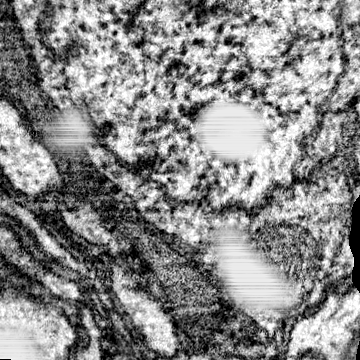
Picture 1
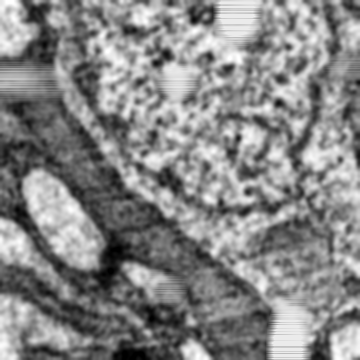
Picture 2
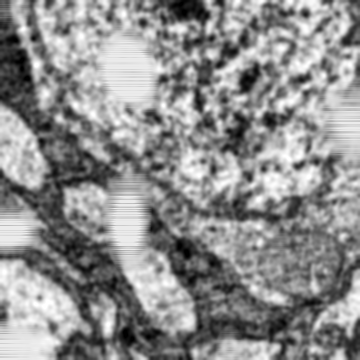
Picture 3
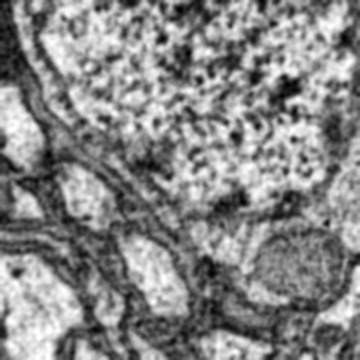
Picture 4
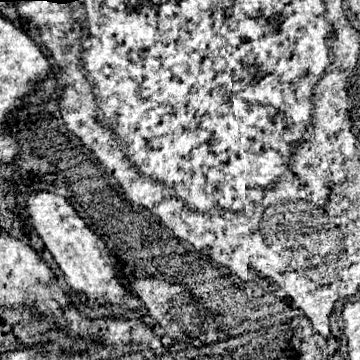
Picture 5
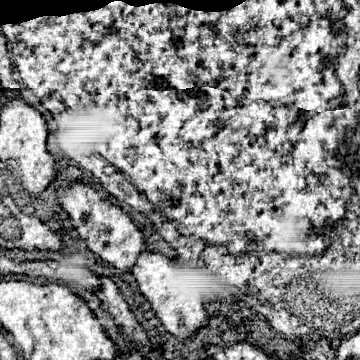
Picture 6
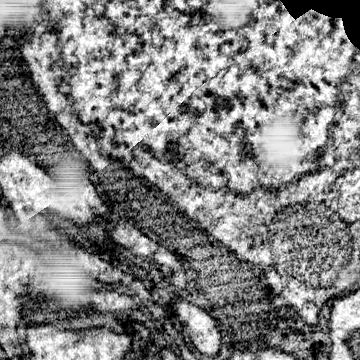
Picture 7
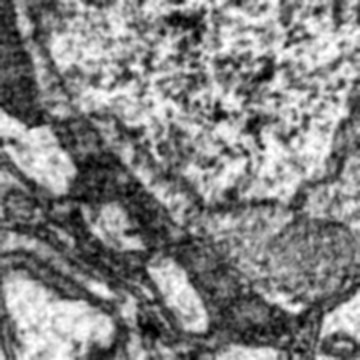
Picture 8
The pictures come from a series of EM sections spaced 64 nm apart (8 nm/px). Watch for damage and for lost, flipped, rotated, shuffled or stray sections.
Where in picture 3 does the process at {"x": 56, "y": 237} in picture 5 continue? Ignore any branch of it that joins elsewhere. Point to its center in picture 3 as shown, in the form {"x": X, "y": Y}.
{"x": 13, "y": 148}

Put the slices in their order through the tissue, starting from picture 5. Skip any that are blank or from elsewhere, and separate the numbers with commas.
5, 2, 7, 1, 8, 3, 4, 6

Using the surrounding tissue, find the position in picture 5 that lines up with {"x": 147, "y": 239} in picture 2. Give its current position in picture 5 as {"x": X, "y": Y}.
{"x": 147, "y": 247}

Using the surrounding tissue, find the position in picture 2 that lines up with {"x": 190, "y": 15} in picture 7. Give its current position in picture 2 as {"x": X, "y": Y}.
{"x": 207, "y": 17}

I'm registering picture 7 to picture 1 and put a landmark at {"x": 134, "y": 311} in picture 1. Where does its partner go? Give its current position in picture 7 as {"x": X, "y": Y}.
{"x": 174, "y": 302}

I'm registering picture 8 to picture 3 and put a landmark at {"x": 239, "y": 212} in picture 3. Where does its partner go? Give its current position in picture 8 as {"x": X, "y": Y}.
{"x": 248, "y": 206}

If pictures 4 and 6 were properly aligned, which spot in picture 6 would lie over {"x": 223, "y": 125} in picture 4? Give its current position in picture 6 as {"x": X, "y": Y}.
{"x": 245, "y": 159}

